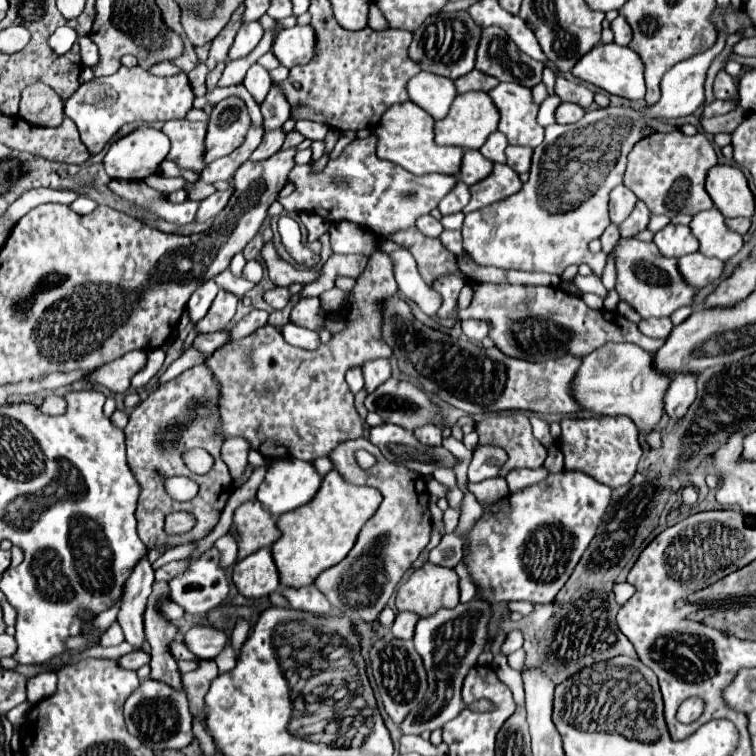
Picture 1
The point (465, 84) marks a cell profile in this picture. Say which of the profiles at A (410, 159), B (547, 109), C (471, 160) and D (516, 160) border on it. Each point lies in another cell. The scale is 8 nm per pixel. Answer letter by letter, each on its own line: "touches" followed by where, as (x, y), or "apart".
A: apart
B: apart
C: apart
D: apart

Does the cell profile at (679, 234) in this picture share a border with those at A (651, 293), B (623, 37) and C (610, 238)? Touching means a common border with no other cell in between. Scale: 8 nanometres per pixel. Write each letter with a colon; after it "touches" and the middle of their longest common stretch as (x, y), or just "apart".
A: touches (661, 253)
B: apart
C: apart

